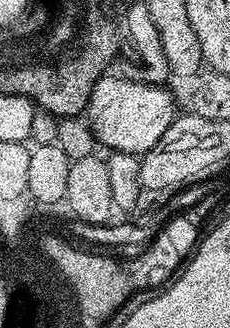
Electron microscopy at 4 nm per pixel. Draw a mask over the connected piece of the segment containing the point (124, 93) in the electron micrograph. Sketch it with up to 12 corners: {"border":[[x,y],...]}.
{"border":[[103,74],[88,123],[141,157],[173,122],[169,87]]}

